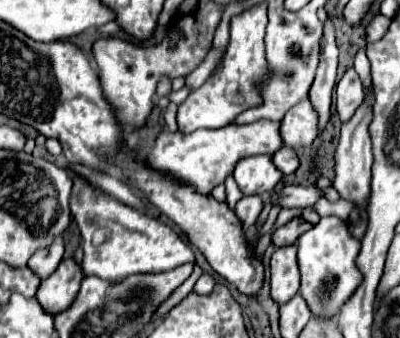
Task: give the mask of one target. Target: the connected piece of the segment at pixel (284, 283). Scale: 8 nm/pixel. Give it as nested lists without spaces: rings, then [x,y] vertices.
[[[296,245],[288,247],[278,247],[272,255],[270,261],[270,287],[272,287],[272,297],[280,305],[290,301],[296,291],[300,289],[300,271],[296,263]]]

